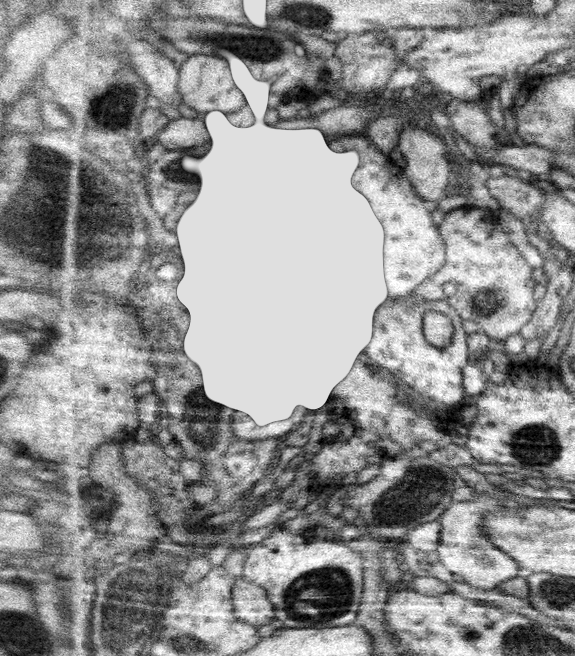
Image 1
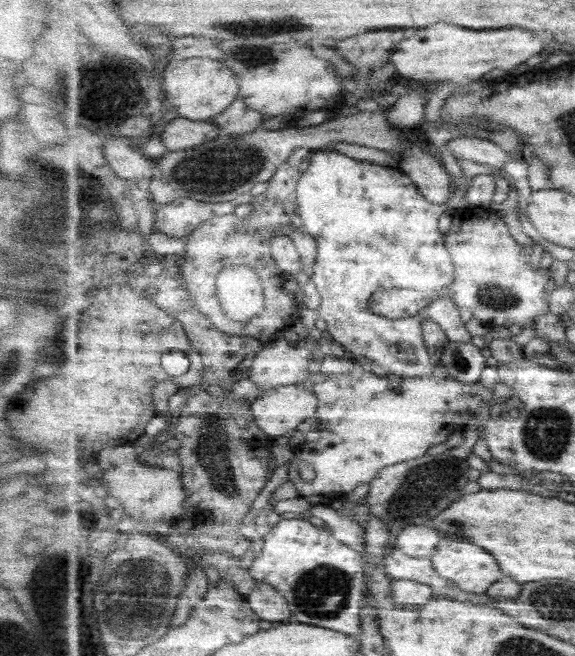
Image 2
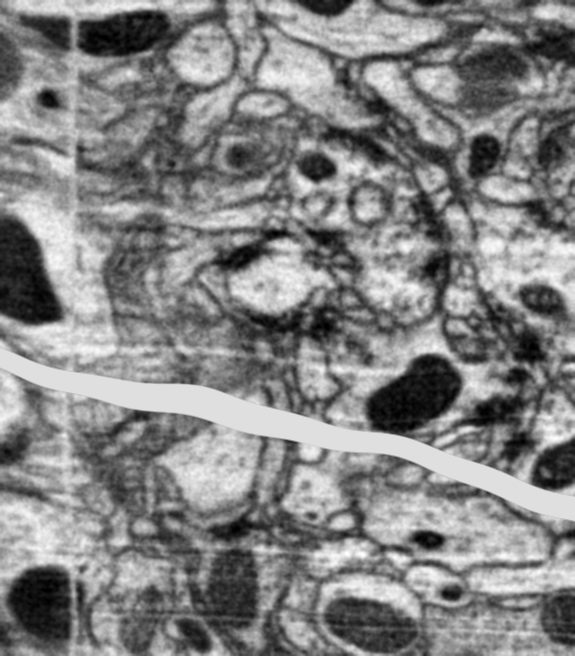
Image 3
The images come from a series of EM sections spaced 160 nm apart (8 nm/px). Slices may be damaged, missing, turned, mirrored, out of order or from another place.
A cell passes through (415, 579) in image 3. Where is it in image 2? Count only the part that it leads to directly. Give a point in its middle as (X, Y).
(474, 570)

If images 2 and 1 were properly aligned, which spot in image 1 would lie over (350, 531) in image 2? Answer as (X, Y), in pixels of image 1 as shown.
(353, 526)

